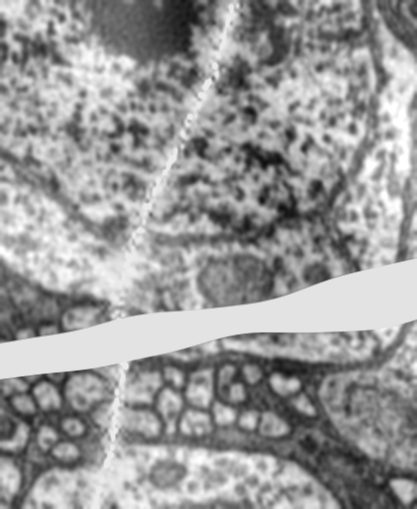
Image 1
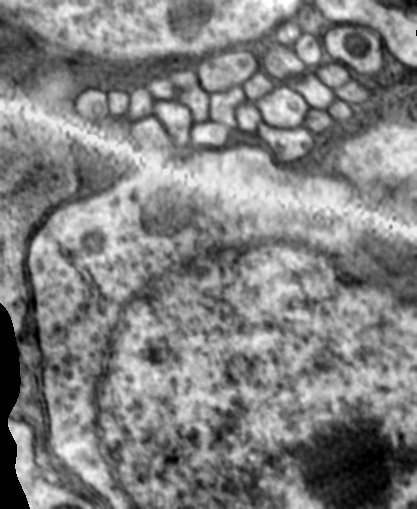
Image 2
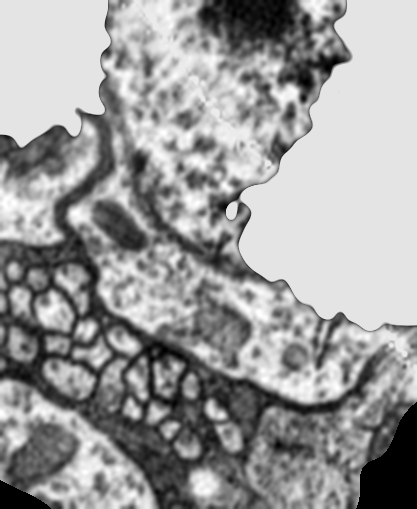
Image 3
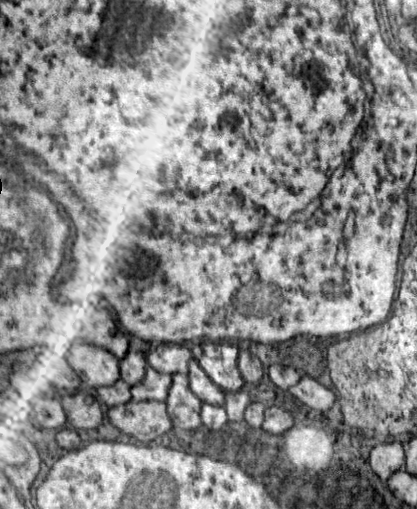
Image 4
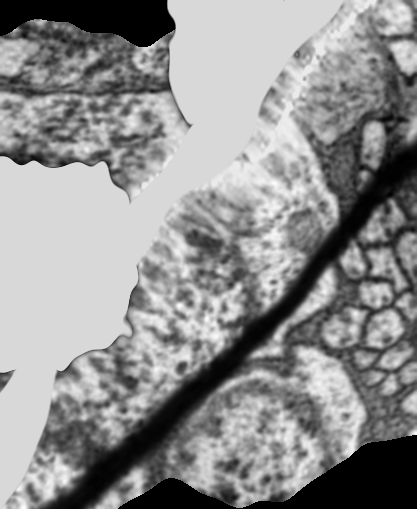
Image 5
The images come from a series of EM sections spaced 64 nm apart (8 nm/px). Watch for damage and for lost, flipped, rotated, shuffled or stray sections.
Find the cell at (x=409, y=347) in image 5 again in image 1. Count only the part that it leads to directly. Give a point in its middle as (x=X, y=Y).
(x=48, y=397)

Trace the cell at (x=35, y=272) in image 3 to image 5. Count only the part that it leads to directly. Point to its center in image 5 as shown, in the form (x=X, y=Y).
(x=365, y=357)

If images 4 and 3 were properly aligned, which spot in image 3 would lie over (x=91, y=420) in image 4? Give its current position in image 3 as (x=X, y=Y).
(x=24, y=359)

